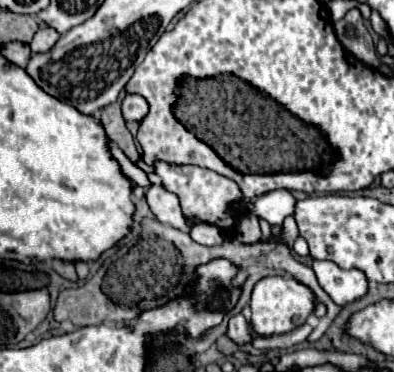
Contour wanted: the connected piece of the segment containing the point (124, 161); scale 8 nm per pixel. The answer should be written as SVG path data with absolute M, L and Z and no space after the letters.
M111 143L111 155L115 155L115 159L119 159L119 165L123 167L123 173L125 173L135 185L141 185L141 187L149 187L149 185L151 185L151 181L147 179L147 173L145 173L141 167L137 167L133 161L129 161L129 157L127 157L115 143Z

